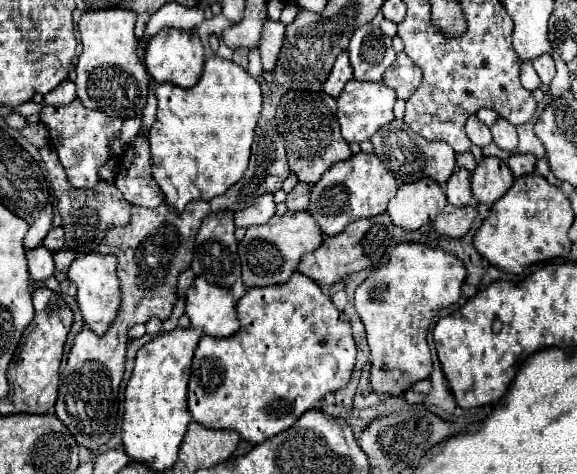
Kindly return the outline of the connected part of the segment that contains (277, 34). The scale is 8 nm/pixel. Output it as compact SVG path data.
M266 20L264 22L264 34L260 40L260 54L262 54L262 66L264 70L272 70L276 64L276 54L282 48L282 40L284 40L284 24L282 22L274 22L274 20Z

